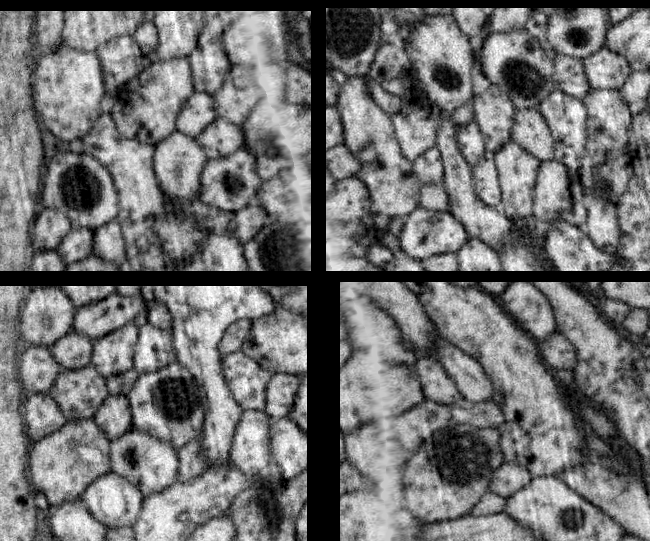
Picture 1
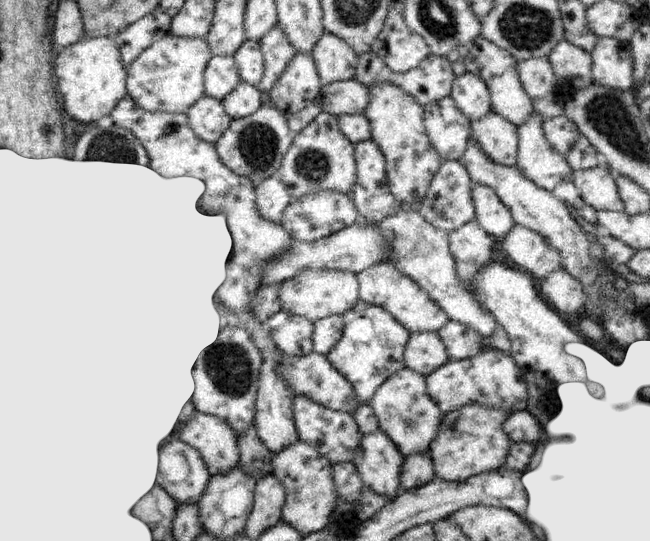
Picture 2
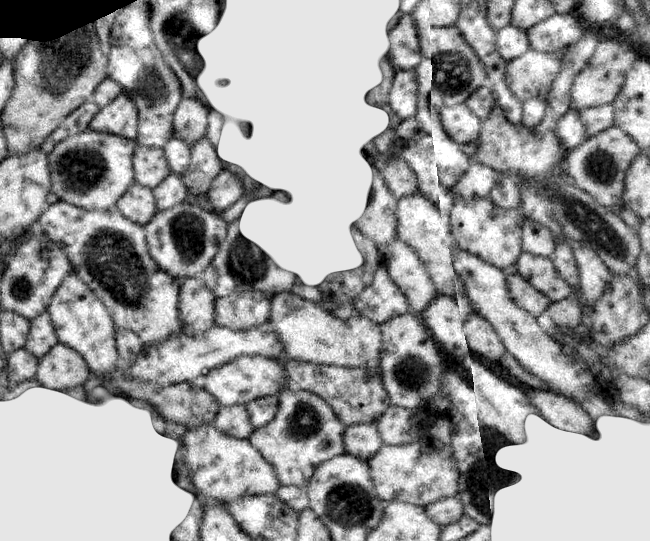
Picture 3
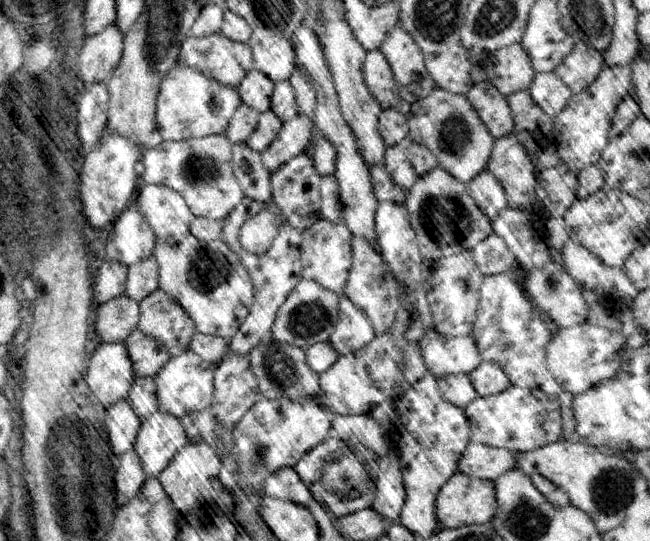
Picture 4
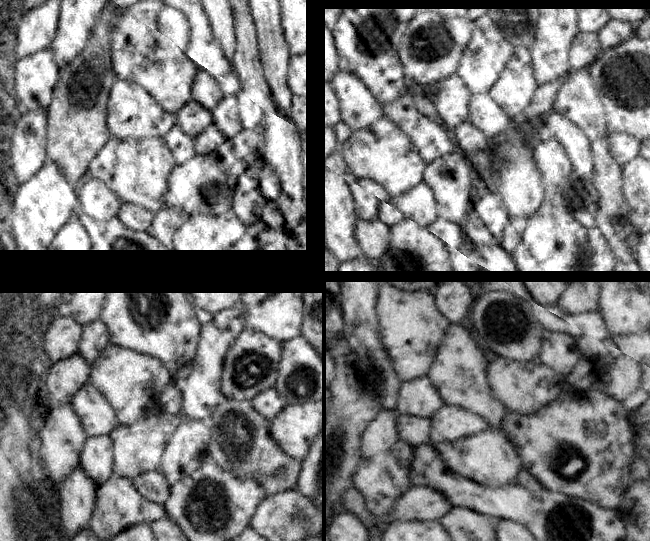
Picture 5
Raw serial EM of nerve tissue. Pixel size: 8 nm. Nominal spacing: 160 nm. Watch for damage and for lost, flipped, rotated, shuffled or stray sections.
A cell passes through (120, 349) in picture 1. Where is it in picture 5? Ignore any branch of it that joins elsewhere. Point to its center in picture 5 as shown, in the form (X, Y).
(137, 449)

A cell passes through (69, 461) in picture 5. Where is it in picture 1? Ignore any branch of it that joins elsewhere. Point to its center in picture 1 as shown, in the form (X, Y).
(48, 313)

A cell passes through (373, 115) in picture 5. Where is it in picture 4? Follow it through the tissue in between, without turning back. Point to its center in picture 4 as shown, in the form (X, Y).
(405, 58)

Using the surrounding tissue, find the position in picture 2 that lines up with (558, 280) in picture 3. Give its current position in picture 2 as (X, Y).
(631, 231)

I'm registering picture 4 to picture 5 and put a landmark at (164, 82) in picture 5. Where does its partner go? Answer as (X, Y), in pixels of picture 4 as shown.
(220, 84)

